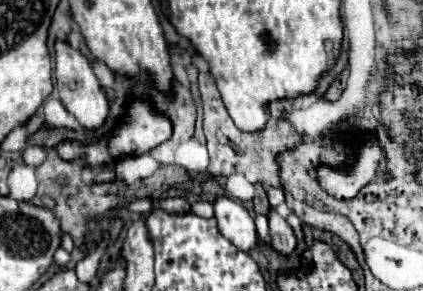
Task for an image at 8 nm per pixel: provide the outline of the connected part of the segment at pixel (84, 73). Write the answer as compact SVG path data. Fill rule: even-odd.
M56 41L54 51L56 51L54 75L56 75L56 87L58 87L58 93L60 93L60 101L78 119L78 123L82 127L86 127L86 129L100 127L104 123L104 119L108 117L108 99L102 93L100 81L96 79L88 59L78 49L74 49L70 43L66 43L66 41ZM70 83L74 83L76 87L74 85L70 86Z

